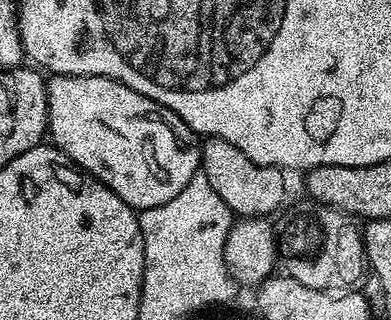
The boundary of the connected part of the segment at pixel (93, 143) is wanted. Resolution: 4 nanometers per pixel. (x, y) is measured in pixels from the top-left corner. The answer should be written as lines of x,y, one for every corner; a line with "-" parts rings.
52,75
50,79
46,81
50,143
64,152
70,163
100,180
131,208
152,208
169,202
169,198
177,198
177,194
181,194
200,171
200,137
173,110
107,76

